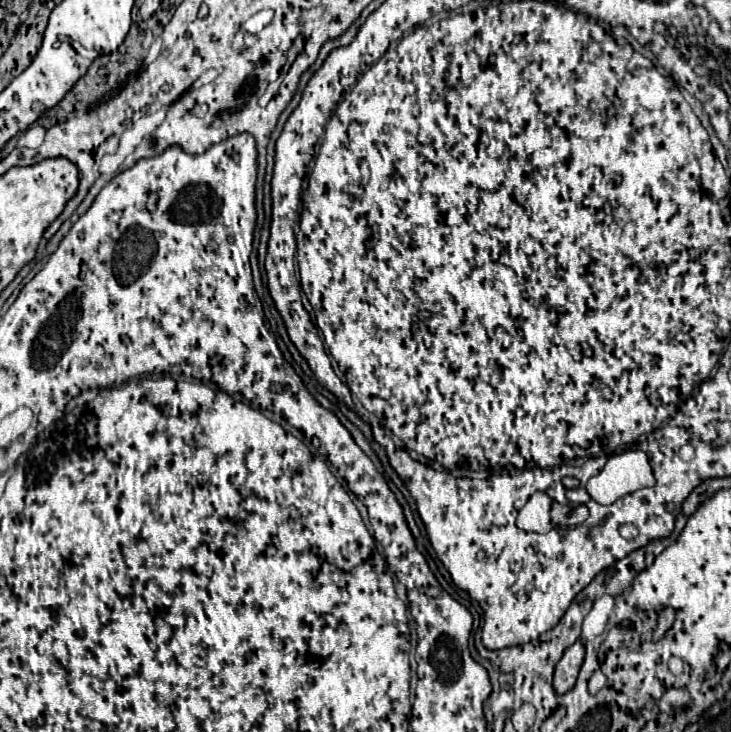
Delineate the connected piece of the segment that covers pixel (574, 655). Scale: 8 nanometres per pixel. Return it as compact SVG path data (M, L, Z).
M577 641L575 645L571 645L565 655L561 657L561 661L555 665L555 675L553 675L553 689L557 695L565 695L567 691L573 689L575 681L577 681L577 673L581 669L585 657L585 649L581 645L581 641Z

